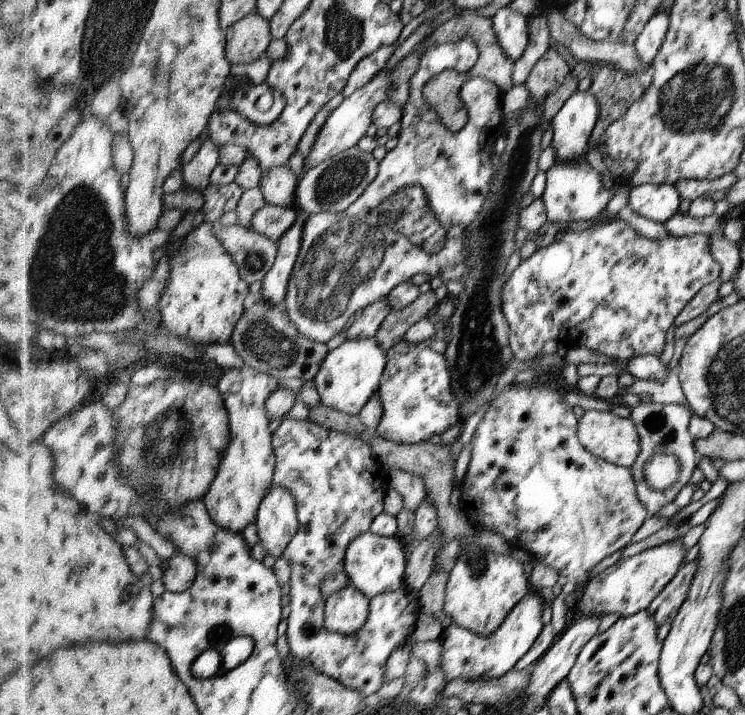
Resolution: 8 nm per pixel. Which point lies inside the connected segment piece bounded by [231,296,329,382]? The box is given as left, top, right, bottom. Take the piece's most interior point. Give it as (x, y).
(266, 338)

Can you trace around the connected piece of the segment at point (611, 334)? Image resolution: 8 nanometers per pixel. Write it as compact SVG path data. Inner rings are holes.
M614 219L613 221L601 225L597 228L590 227L585 229L581 234L569 234L564 232L561 240L553 241L545 248L537 248L536 251L513 272L511 279L503 290L503 309L504 316L508 319L511 326L511 347L512 352L516 353L516 358L523 362L536 358L538 354L542 354L541 350L544 342L548 340L556 340L561 342L568 349L569 347L585 346L588 350L594 350L600 355L608 356L618 360L629 360L638 355L658 355L662 354L664 346L666 346L666 334L668 328L672 326L672 322L676 320L676 316L682 312L682 309L706 286L714 280L718 279L722 271L719 261L712 256L710 250L710 236L694 235L685 237L667 237L659 239L649 239L644 237L636 230L630 227L623 219Z

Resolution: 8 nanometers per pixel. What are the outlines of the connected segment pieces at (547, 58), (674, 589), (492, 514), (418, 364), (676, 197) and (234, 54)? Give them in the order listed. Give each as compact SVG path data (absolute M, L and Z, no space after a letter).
M548 49L534 64L524 85L534 100L544 102L565 80L570 68L556 50Z
M697 559L684 565L675 578L664 587L664 590L655 598L647 611L652 615L658 627L665 622L672 622L682 604L684 604L691 584L698 574Z
M517 382L510 384L490 404L490 408L485 413L484 418L478 423L474 437L471 440L471 459L461 480L460 509L467 516L469 523L474 529L478 531L492 530L495 533L501 534L514 550L522 549L526 551L532 558L551 566L562 576L573 576L578 587L590 581L590 578L594 576L596 566L602 560L625 548L628 542L632 540L632 536L638 532L638 528L644 524L648 514L646 514L646 507L638 498L633 472L630 472L625 466L606 462L588 452L588 449L585 449L581 444L579 434L576 434L576 424L579 424L579 422L576 422L572 410L564 404L562 394L558 394L557 390L547 388L546 385L543 385L542 388L536 387L538 387L538 383L534 383L534 386Z
M404 339L386 350L386 356L387 364L378 390L383 413L376 428L377 434L411 445L426 442L432 434L442 434L458 424L460 401L452 388L453 377L447 357L423 343L411 343Z
M650 184L630 185L629 206L640 216L665 223L680 208L682 198L675 185Z
M258 11L250 13L227 30L227 55L232 64L256 62L266 56L271 24Z

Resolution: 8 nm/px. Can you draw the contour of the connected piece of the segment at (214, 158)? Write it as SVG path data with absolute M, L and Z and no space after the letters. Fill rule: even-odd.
M210 134L203 136L203 147L192 162L184 165L187 186L203 191L211 182L216 167L221 164L219 146L213 142Z

